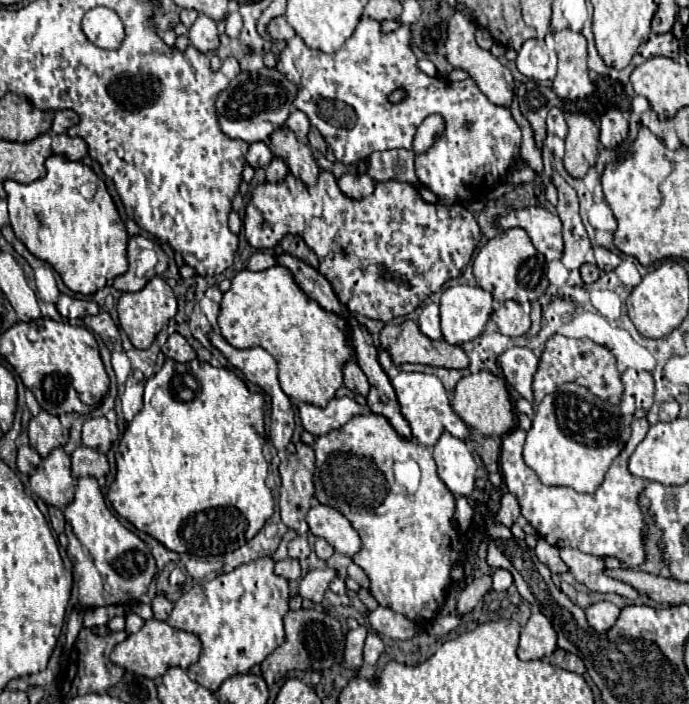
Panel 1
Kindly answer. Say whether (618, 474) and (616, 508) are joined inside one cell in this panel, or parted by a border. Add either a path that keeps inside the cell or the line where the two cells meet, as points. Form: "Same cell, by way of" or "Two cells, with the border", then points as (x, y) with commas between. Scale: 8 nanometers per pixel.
Same cell, by way of (613, 487)

